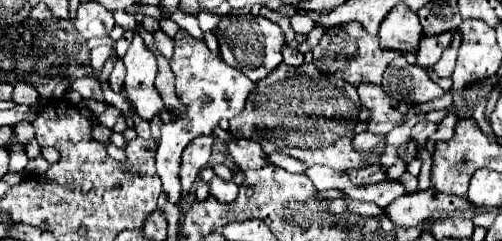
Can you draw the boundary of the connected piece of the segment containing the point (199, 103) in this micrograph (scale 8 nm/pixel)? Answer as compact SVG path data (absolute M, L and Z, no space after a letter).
M178 31L174 37L174 52L170 60L170 67L175 75L175 89L178 97L184 101L185 111L177 112L172 109L167 109L170 114L175 116L175 120L166 125L162 125L162 137L158 139L158 151L156 151L156 171L162 179L162 191L166 195L168 203L178 203L182 197L182 185L180 185L180 155L186 149L186 145L200 133L210 133L220 119L232 119L236 117L242 109L244 109L244 101L248 97L248 93L252 91L252 81L242 75L240 71L228 67L220 57L214 57L210 53L210 49L206 47L204 41L198 41L194 37L190 37L186 31Z

